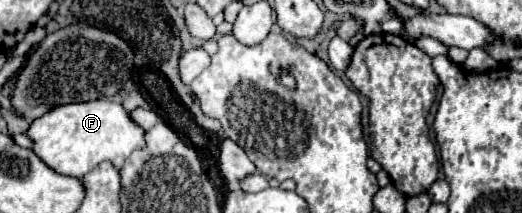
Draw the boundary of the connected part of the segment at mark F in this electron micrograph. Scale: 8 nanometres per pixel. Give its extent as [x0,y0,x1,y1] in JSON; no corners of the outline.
[28,100,146,178]

